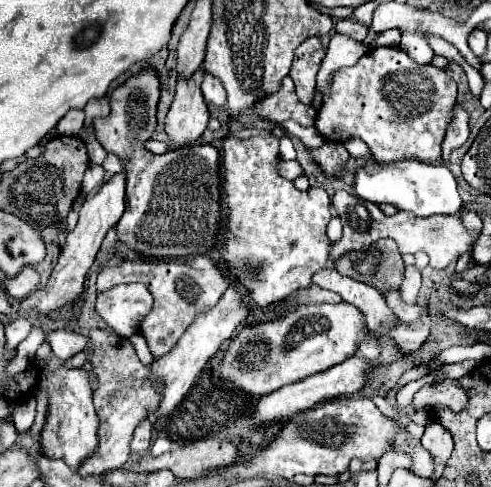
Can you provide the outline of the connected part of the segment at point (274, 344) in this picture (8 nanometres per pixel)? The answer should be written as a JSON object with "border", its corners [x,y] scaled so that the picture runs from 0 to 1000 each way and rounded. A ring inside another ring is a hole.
{"border":[[[713,622],[656,626],[656,634],[648,626],[591,630],[566,655],[497,667],[481,680],[444,754],[448,778],[477,786],[477,795],[505,811],[546,811],[550,803],[566,803],[566,795],[615,782],[717,733],[745,688],[770,692],[758,680],[737,684],[737,671],[741,647]]]}

